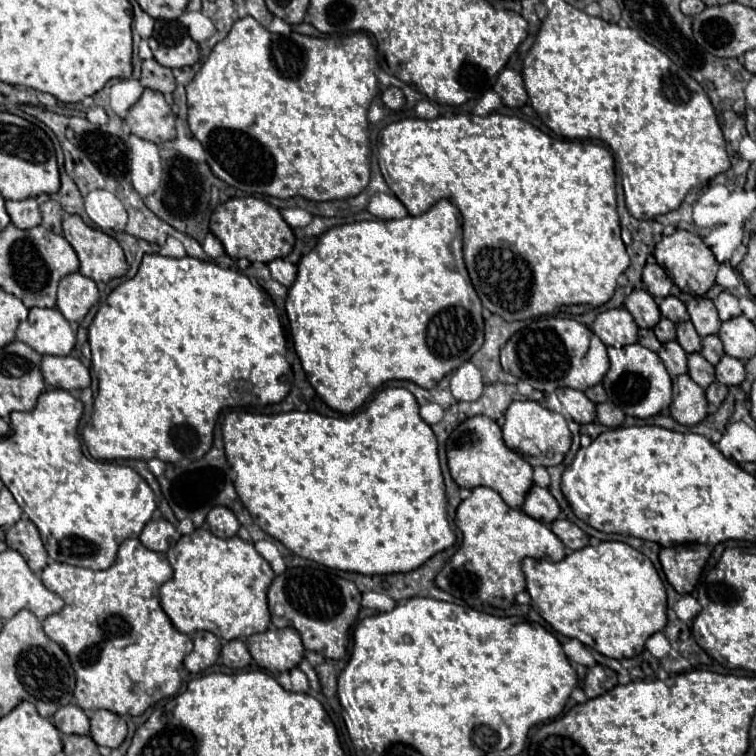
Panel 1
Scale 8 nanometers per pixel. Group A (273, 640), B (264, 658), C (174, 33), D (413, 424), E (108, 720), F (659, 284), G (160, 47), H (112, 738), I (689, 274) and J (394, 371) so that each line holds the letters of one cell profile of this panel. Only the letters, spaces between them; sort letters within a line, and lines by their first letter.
A B
C G
D
E H
F
I
J

